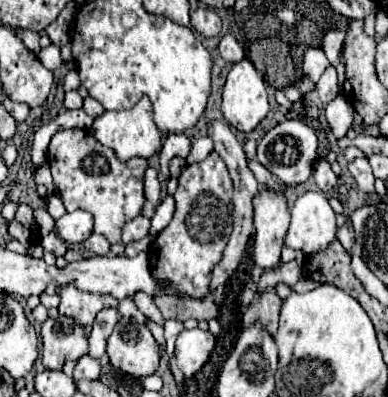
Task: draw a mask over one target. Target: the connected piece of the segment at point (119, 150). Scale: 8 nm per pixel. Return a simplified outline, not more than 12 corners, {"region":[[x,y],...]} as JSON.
{"region":[[152,103],[106,111],[92,133],[120,161],[162,147]]}

